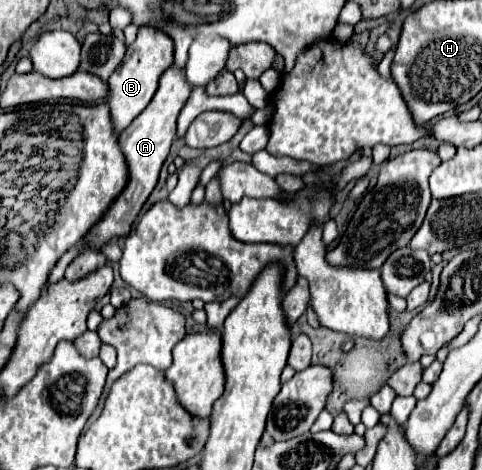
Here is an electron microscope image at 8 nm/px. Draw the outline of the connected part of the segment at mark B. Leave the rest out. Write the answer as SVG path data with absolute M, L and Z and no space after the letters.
M141 26L137 32L137 40L127 46L121 66L107 80L107 84L109 84L107 102L111 108L111 122L113 122L115 134L123 132L133 122L133 118L137 118L147 108L147 104L151 102L151 98L157 90L157 82L159 82L161 74L171 64L173 64L173 42L169 40L169 36L165 36L161 30Z

